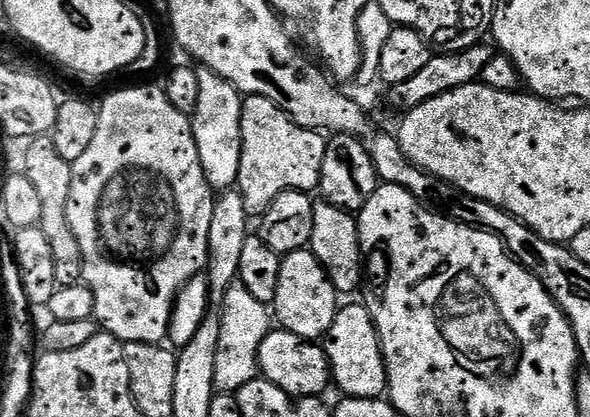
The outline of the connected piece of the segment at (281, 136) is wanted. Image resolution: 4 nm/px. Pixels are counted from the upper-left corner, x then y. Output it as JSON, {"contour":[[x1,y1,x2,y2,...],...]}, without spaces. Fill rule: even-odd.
{"contour":[[245,96,242,100,242,163,236,185,248,214,263,215,282,191,297,189,311,194,319,190,327,146,323,132,303,129,269,99]]}

